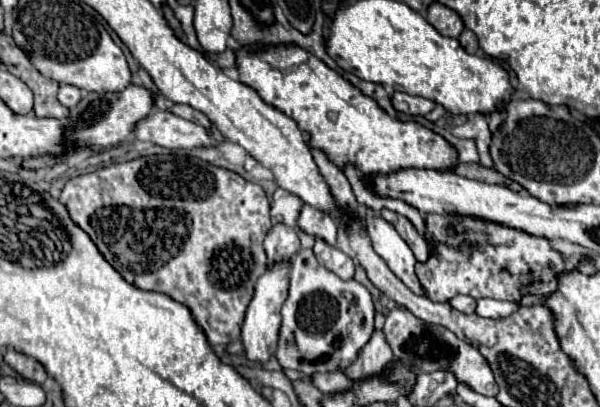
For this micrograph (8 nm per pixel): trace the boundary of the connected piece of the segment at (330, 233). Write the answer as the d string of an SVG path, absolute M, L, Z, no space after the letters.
M305 205L299 213L297 225L299 225L301 231L327 241L329 245L335 245L335 239L337 239L337 233L339 233L337 221L331 219L329 215L325 215L325 213L321 213L319 209Z

